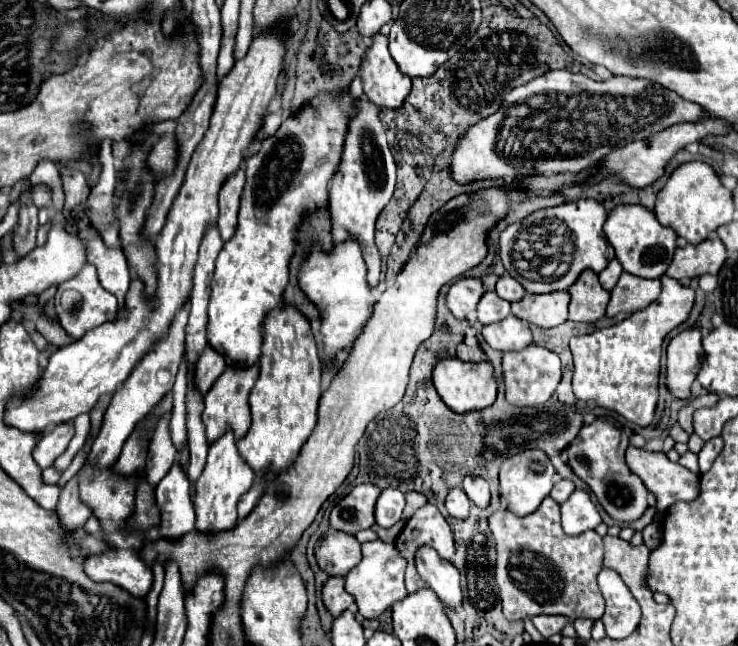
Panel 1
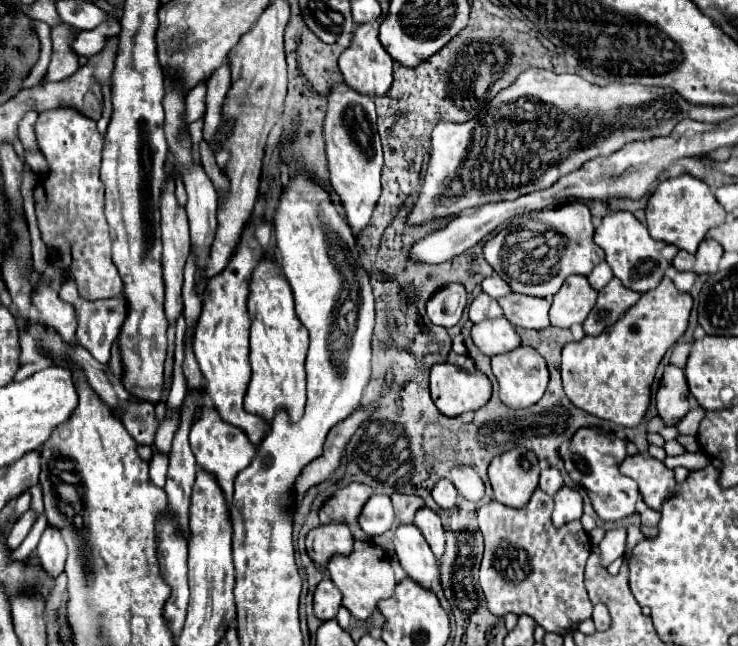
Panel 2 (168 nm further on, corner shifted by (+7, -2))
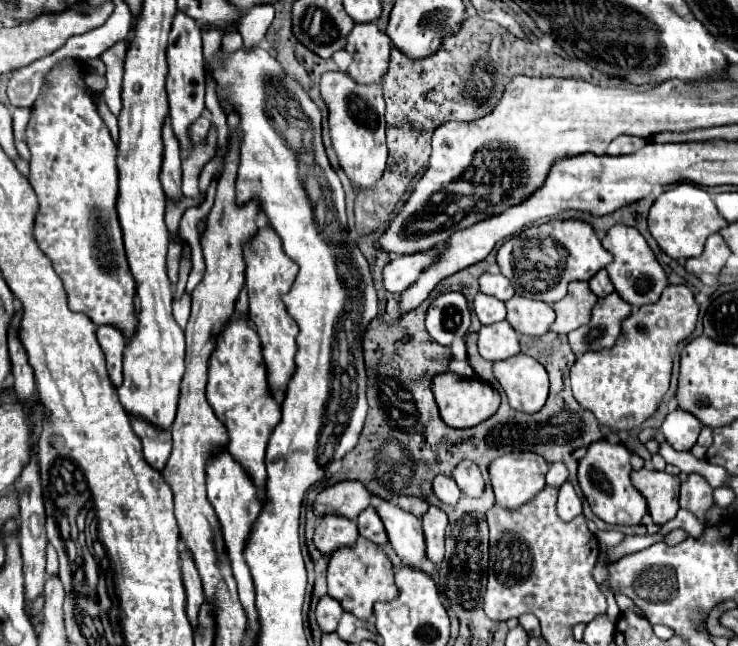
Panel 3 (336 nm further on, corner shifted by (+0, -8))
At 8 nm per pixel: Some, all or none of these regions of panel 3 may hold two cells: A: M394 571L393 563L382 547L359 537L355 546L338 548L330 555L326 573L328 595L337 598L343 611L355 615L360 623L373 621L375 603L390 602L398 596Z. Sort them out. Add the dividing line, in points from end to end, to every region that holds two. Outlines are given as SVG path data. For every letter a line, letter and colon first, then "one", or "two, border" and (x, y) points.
A: one

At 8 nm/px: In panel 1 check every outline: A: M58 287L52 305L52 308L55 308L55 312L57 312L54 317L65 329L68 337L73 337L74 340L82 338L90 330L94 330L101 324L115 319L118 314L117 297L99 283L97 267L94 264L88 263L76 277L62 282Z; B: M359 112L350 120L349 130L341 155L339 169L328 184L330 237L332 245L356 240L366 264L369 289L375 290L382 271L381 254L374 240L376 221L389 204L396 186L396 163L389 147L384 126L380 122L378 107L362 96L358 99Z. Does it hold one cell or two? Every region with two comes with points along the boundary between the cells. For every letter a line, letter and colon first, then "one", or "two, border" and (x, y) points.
A: one
B: one

